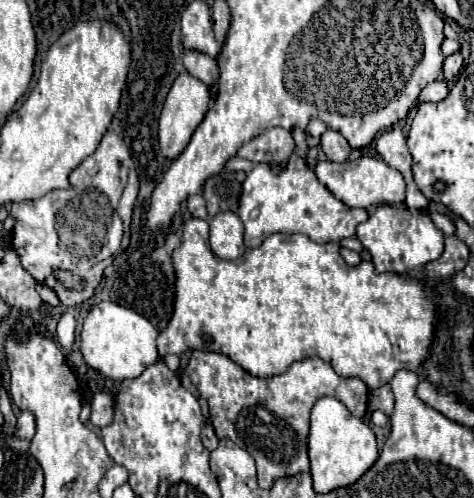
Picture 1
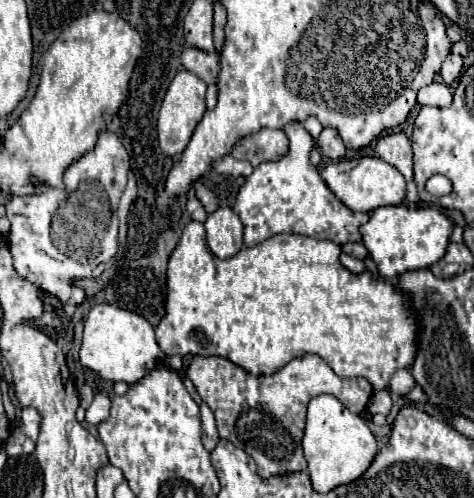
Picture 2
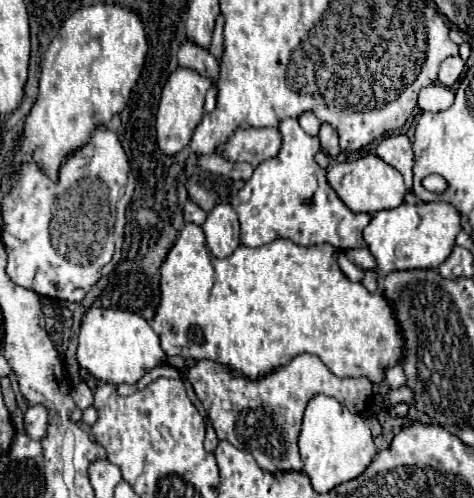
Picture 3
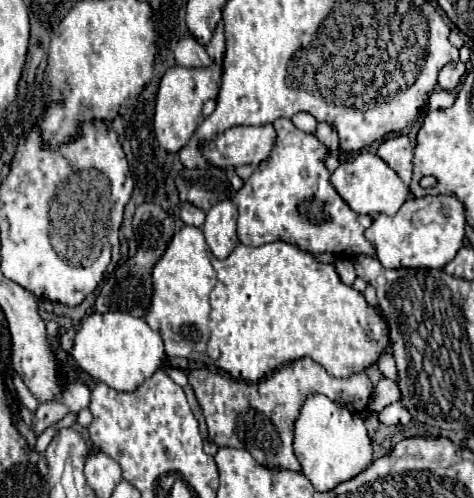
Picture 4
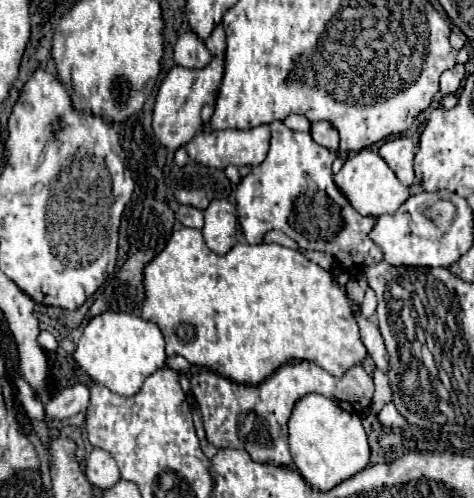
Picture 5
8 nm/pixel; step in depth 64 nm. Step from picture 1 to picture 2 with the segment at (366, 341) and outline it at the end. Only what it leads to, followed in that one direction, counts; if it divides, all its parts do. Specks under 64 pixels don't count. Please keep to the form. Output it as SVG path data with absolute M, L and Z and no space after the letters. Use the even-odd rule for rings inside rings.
M190 222L186 224L182 238L178 242L178 246L174 248L170 260L168 260L168 268L166 268L166 314L160 320L160 324L156 326L156 338L160 344L160 350L168 356L178 354L178 356L220 356L230 360L232 364L244 368L248 374L252 376L262 376L262 374L272 374L278 372L284 364L288 364L292 358L302 356L302 354L316 354L320 356L332 370L336 376L340 378L354 378L354 376L364 376L374 390L384 390L392 372L396 372L398 368L410 368L412 366L412 348L416 348L416 328L412 328L412 316L408 316L408 308L404 308L404 296L400 296L400 292L396 292L396 288L390 282L384 282L380 276L372 276L370 272L364 272L360 276L350 274L338 260L340 256L340 246L332 244L332 242L320 242L314 238L306 238L306 236L296 236L296 234L276 234L272 238L268 238L266 242L252 246L252 248L242 248L236 256L228 258L228 266L224 260L218 260L206 246L206 232L204 226L200 222Z

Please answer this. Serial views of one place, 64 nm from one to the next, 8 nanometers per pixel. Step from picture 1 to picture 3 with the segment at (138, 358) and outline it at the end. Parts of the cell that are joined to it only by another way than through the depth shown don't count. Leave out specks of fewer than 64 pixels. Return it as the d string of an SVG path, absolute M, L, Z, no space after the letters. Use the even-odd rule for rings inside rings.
M90 308L82 318L78 342L78 364L86 368L96 380L114 386L136 384L144 374L166 362L166 354L160 346L160 338L156 336L156 332L144 318L132 312Z

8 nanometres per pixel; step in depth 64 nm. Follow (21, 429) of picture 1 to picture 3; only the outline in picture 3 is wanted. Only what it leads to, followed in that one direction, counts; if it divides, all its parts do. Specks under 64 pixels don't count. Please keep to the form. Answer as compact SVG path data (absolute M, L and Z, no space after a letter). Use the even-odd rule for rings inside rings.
M40 404L30 406L24 416L28 436L34 440L40 440L48 430L48 418L50 418L50 410L46 406L40 406Z

